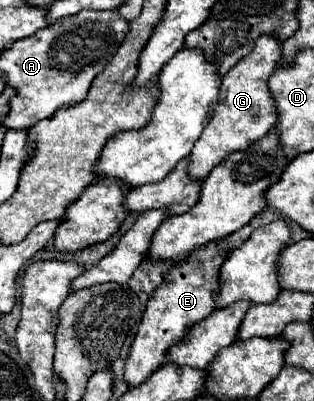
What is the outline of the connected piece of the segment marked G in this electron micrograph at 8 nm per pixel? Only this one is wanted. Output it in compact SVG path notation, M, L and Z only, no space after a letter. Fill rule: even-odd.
M262 34L256 40L256 46L252 54L244 56L228 74L224 74L222 90L220 90L220 102L216 106L216 112L208 126L204 128L200 140L196 140L196 146L190 154L190 178L192 180L204 180L206 174L220 164L230 152L246 150L252 140L262 138L268 134L268 130L276 124L276 104L268 90L268 78L276 70L276 64L282 58L282 46L276 36Z

